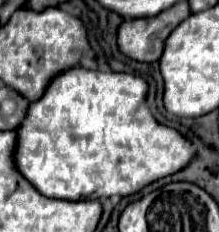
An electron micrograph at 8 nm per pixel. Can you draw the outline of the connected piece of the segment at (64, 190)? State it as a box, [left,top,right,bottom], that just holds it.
[18,67,196,201]

